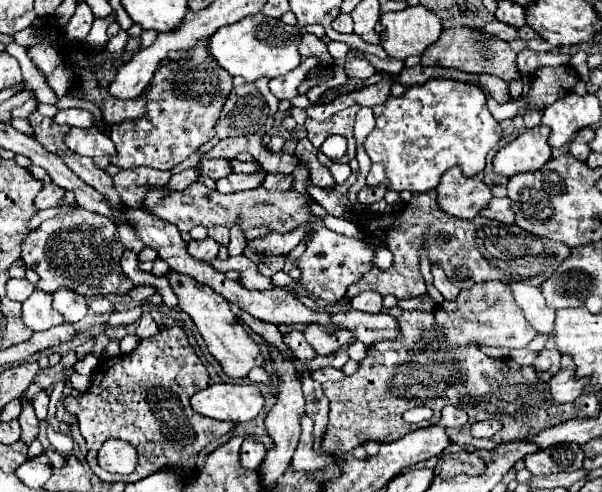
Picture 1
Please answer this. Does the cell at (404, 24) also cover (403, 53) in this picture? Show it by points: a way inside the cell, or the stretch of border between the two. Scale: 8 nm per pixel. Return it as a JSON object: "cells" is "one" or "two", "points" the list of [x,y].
{"cells":"one","points":[[400,37]]}

